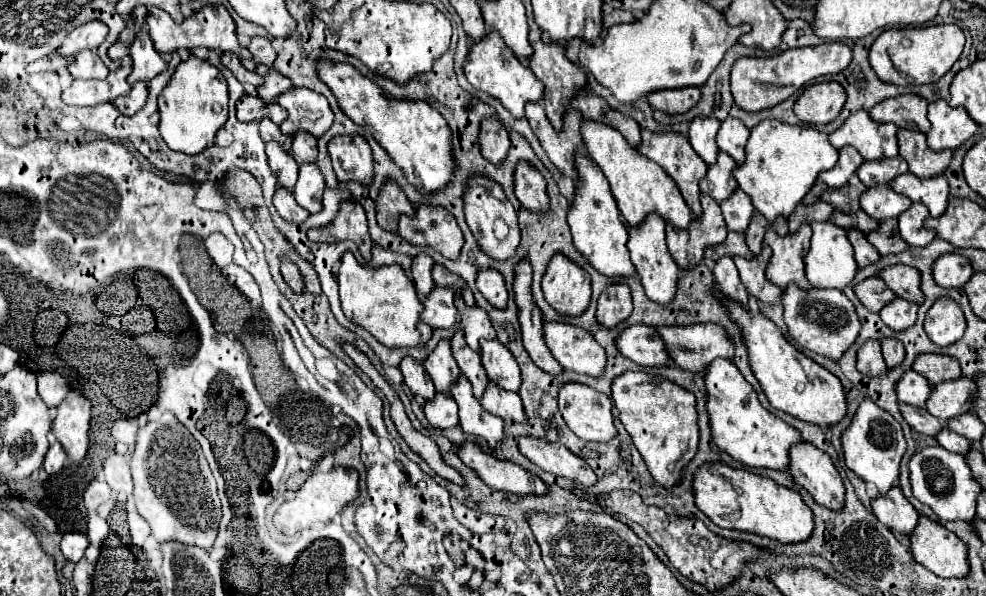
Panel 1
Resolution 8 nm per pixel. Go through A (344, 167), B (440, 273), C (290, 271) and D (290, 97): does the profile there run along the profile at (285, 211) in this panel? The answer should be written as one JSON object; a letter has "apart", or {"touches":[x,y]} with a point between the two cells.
{"A":"apart","B":"apart","C":"apart","D":"apart"}

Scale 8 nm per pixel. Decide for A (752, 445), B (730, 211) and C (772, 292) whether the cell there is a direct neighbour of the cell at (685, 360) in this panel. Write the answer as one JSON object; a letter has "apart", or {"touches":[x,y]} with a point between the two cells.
{"A":{"touches":[717,358]},"B":"apart","C":"apart"}

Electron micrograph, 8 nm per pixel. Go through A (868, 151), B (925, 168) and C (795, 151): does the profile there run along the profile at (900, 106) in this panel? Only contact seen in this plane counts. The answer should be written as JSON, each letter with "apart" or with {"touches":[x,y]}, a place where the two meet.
{"A":{"touches":[881,122]},"B":{"touches":[914,129]},"C":"apart"}

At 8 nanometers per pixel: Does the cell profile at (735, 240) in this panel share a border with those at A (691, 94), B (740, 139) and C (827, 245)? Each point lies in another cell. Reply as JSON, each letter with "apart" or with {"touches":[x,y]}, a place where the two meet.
{"A":"apart","B":"apart","C":"apart"}

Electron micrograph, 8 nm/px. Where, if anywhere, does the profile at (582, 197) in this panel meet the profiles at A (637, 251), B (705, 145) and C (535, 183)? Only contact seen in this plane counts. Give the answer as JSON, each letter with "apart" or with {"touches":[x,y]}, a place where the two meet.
{"A":{"touches":[629,252]},"B":"apart","C":"apart"}

